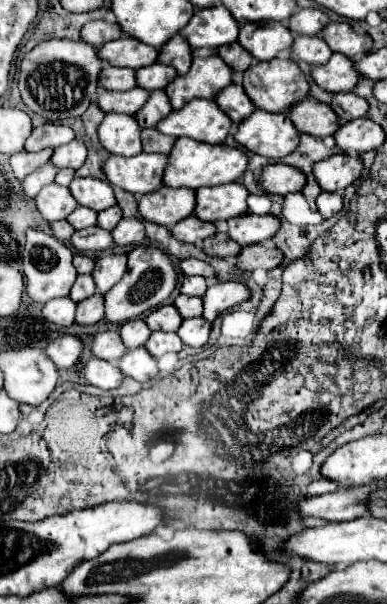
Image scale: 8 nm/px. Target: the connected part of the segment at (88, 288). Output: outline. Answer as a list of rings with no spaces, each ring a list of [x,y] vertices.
[[[78,276],[74,286],[70,288],[70,298],[74,298],[74,302],[82,302],[86,298],[90,298],[92,294],[96,292],[96,286],[94,286],[94,278],[92,276]]]

